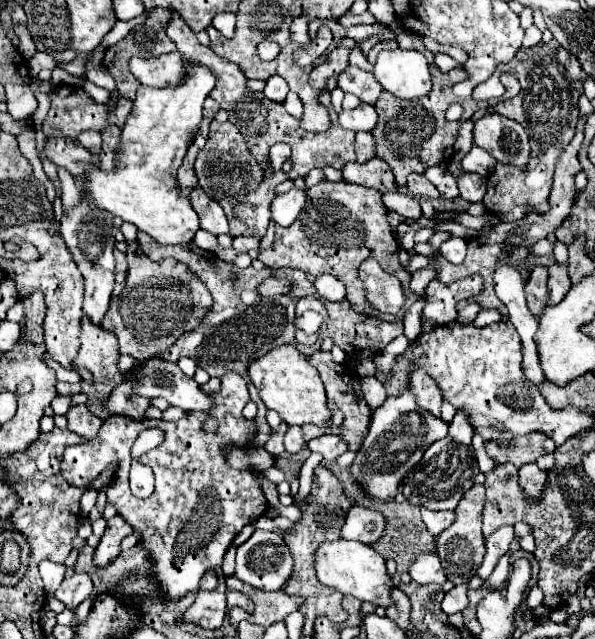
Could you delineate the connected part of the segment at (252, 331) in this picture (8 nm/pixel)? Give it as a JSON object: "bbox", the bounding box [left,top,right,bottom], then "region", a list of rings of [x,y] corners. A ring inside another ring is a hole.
{"bbox":[137,232,295,378],"region":[[[137,232],[137,240],[141,250],[153,261],[160,262],[166,258],[173,258],[185,262],[209,288],[213,296],[213,306],[209,316],[205,318],[211,328],[195,328],[191,332],[185,332],[171,348],[157,354],[157,358],[167,362],[177,362],[181,356],[187,356],[195,360],[199,368],[209,372],[209,376],[223,376],[225,372],[237,372],[243,378],[247,378],[247,366],[265,356],[269,350],[275,350],[281,344],[293,344],[295,340],[295,298],[293,292],[289,296],[273,296],[273,298],[261,298],[257,292],[257,286],[261,280],[271,276],[271,270],[255,270],[253,266],[239,270],[237,266],[219,260],[215,254],[205,252],[197,248],[193,242],[183,245],[162,245],[153,238],[149,238],[145,232]]]}

